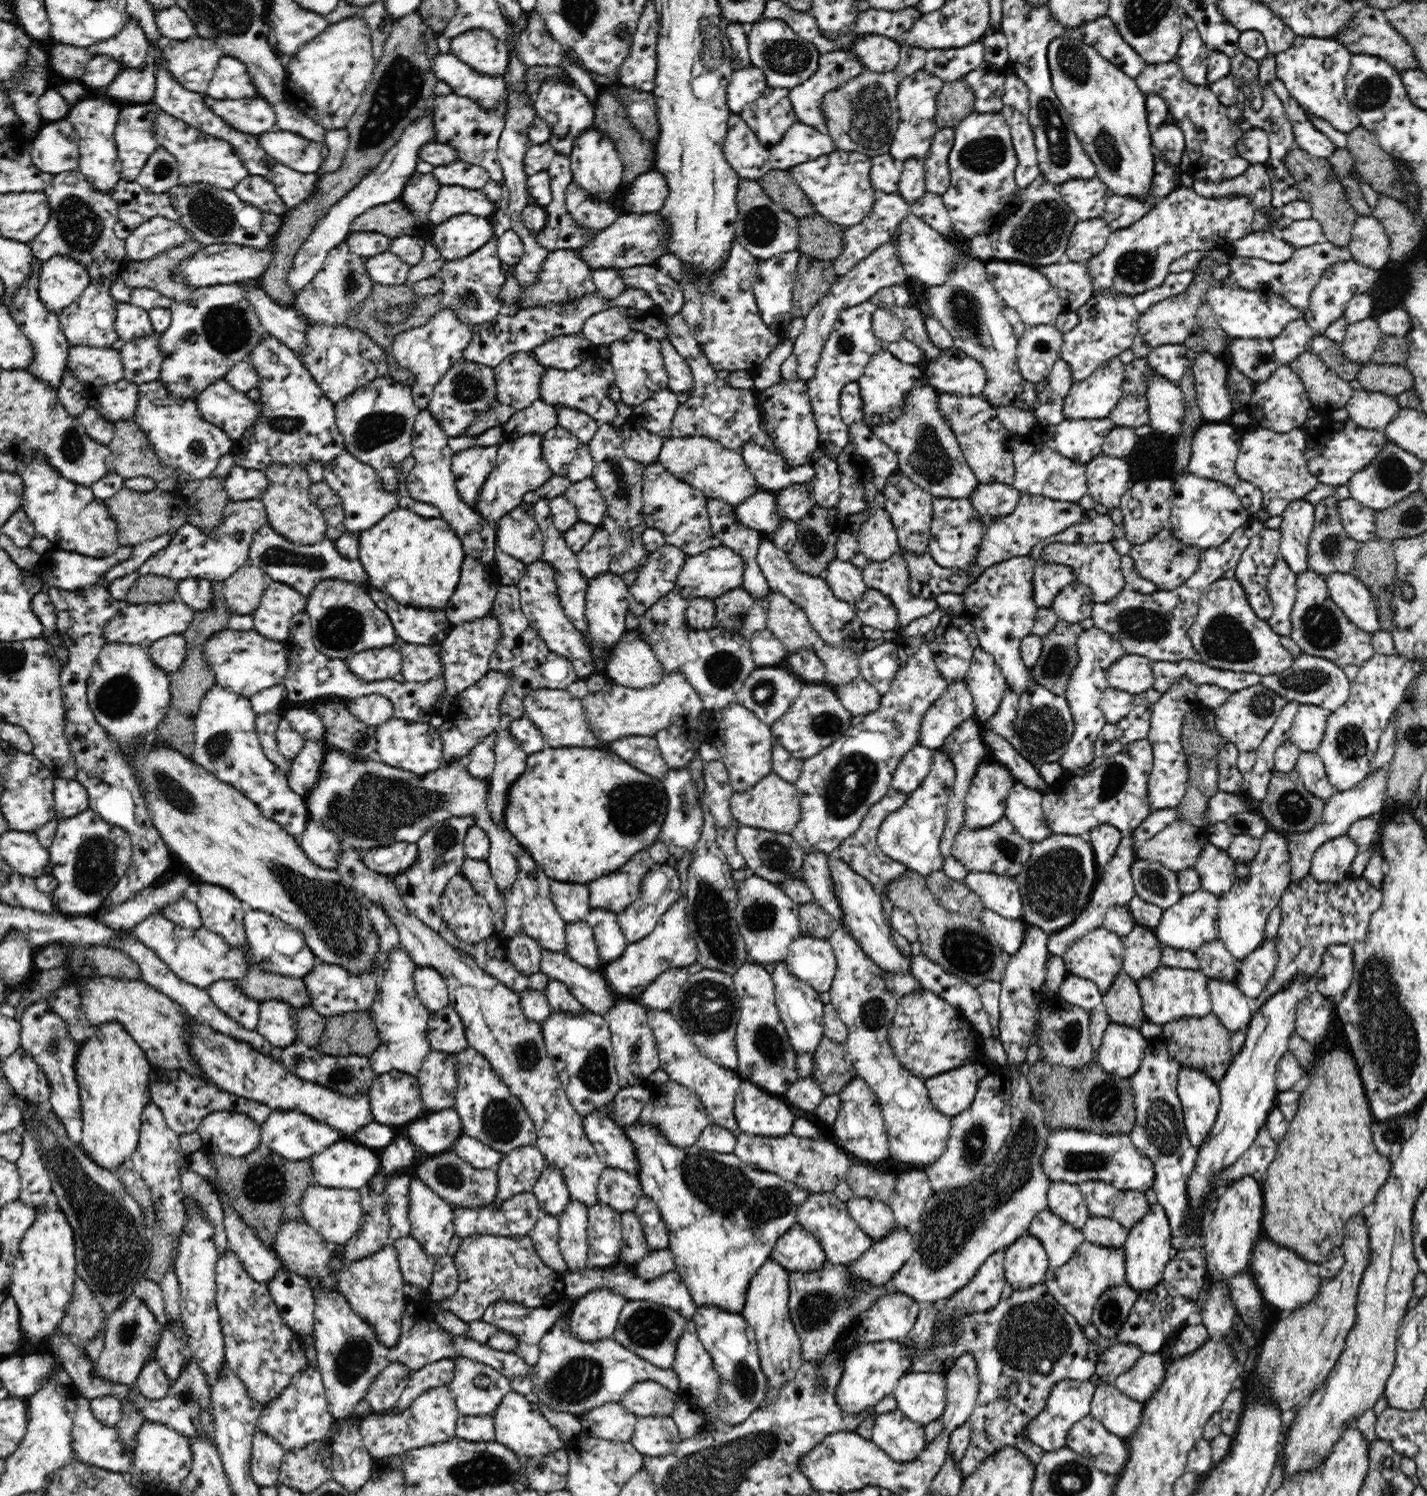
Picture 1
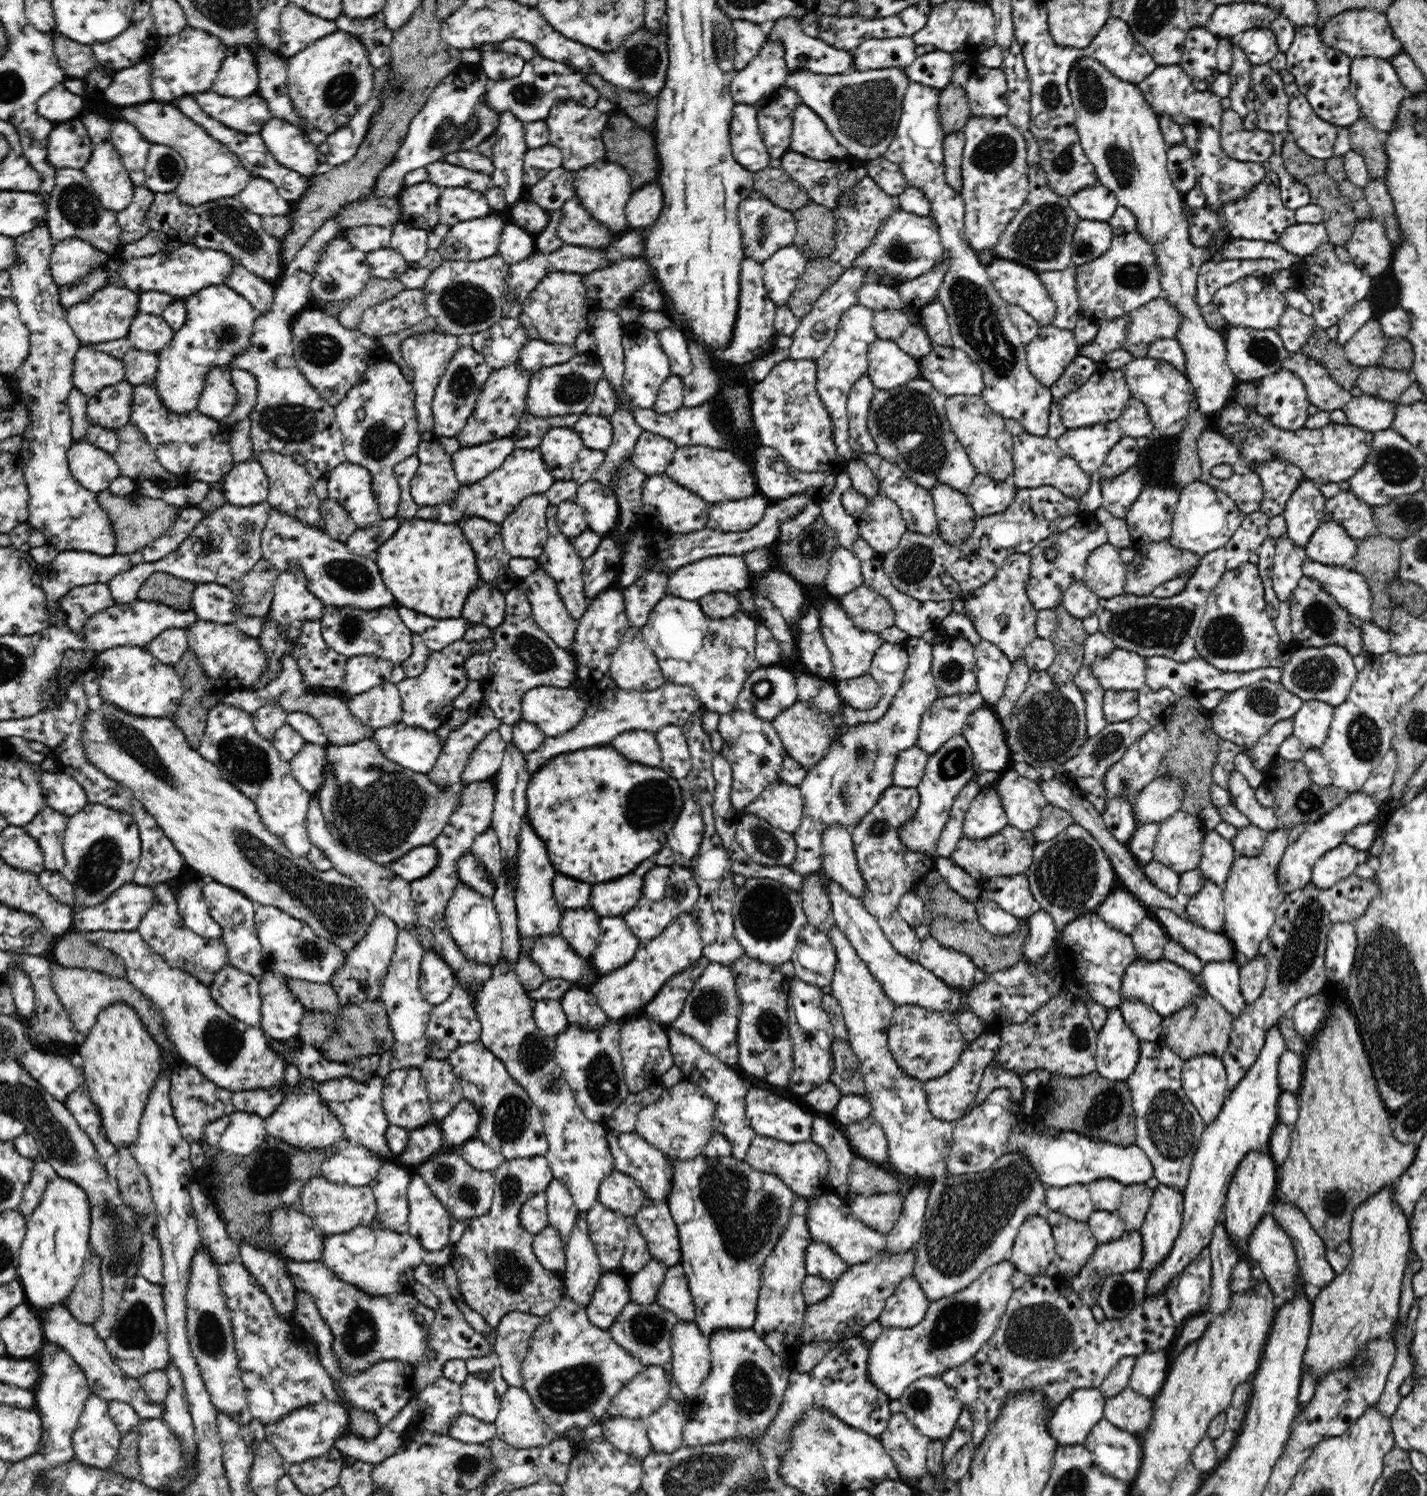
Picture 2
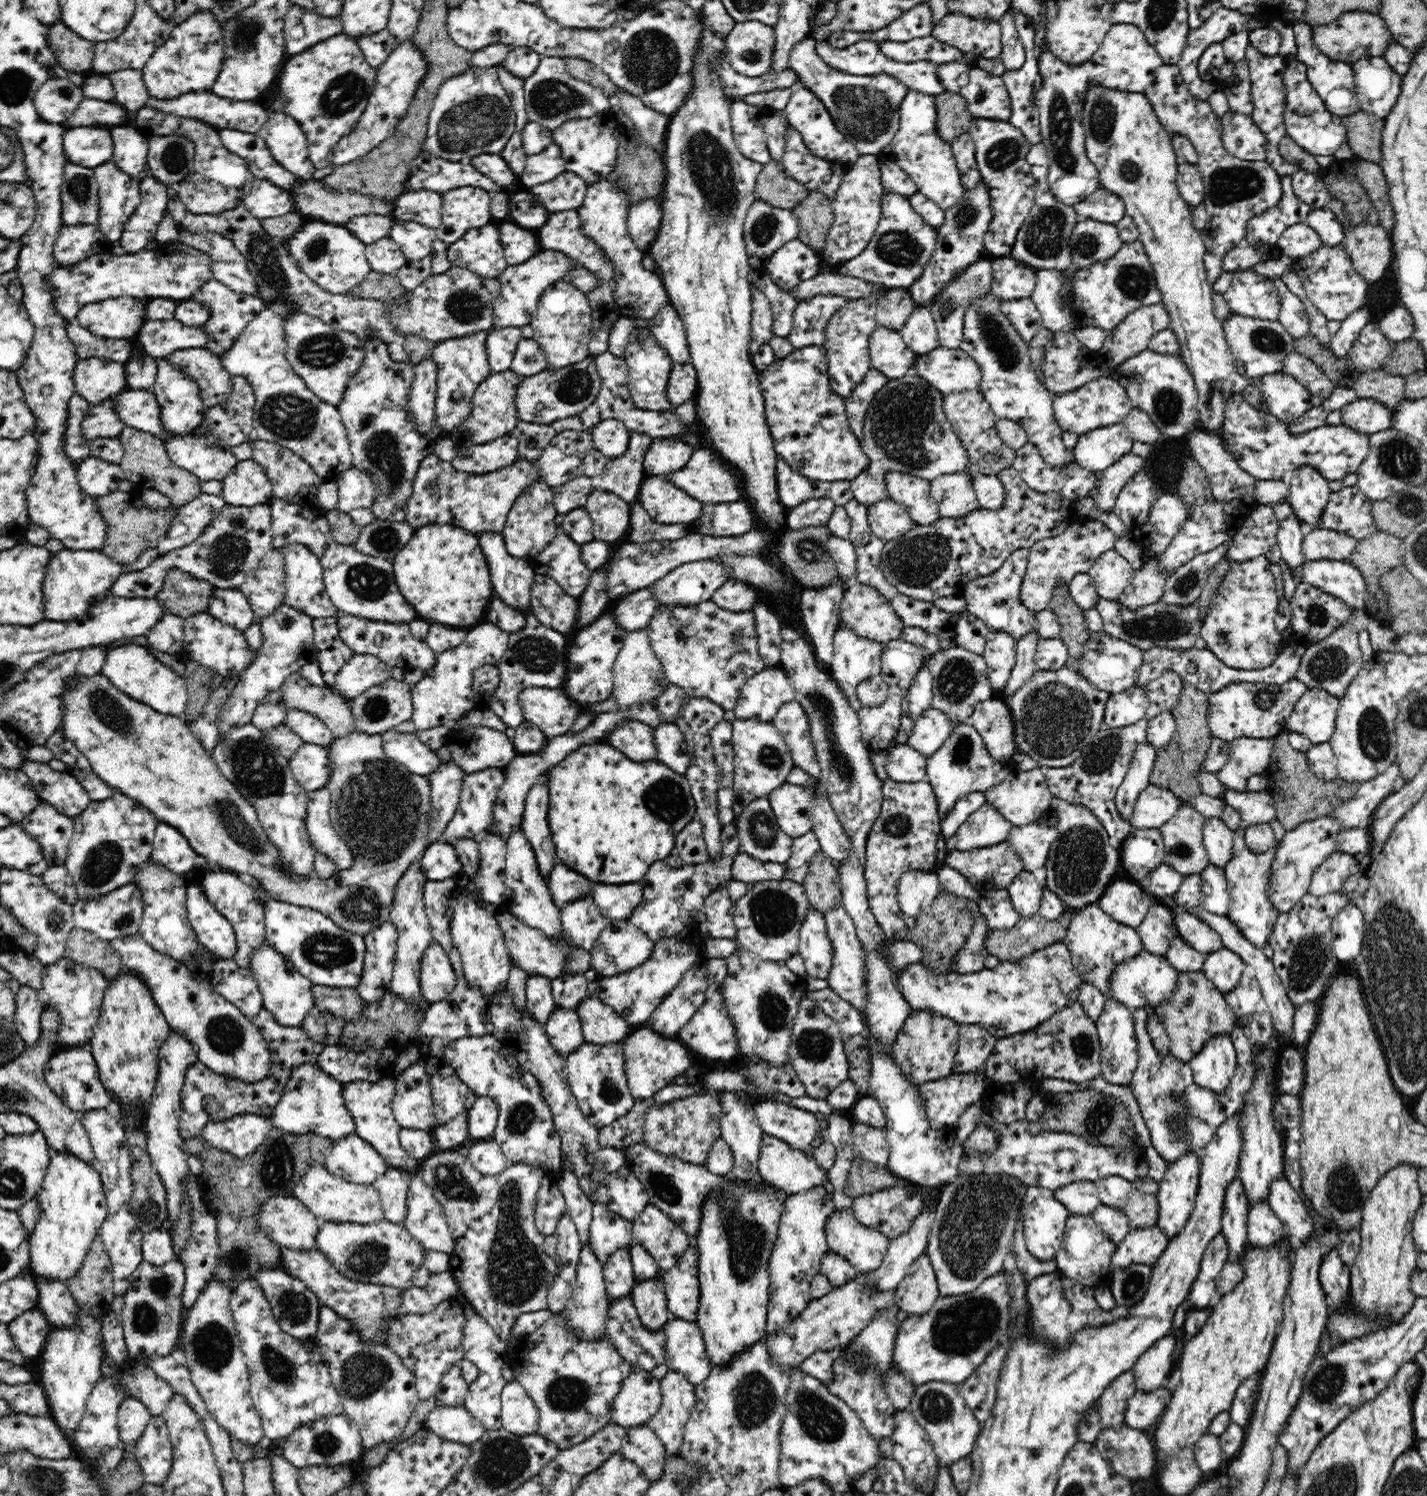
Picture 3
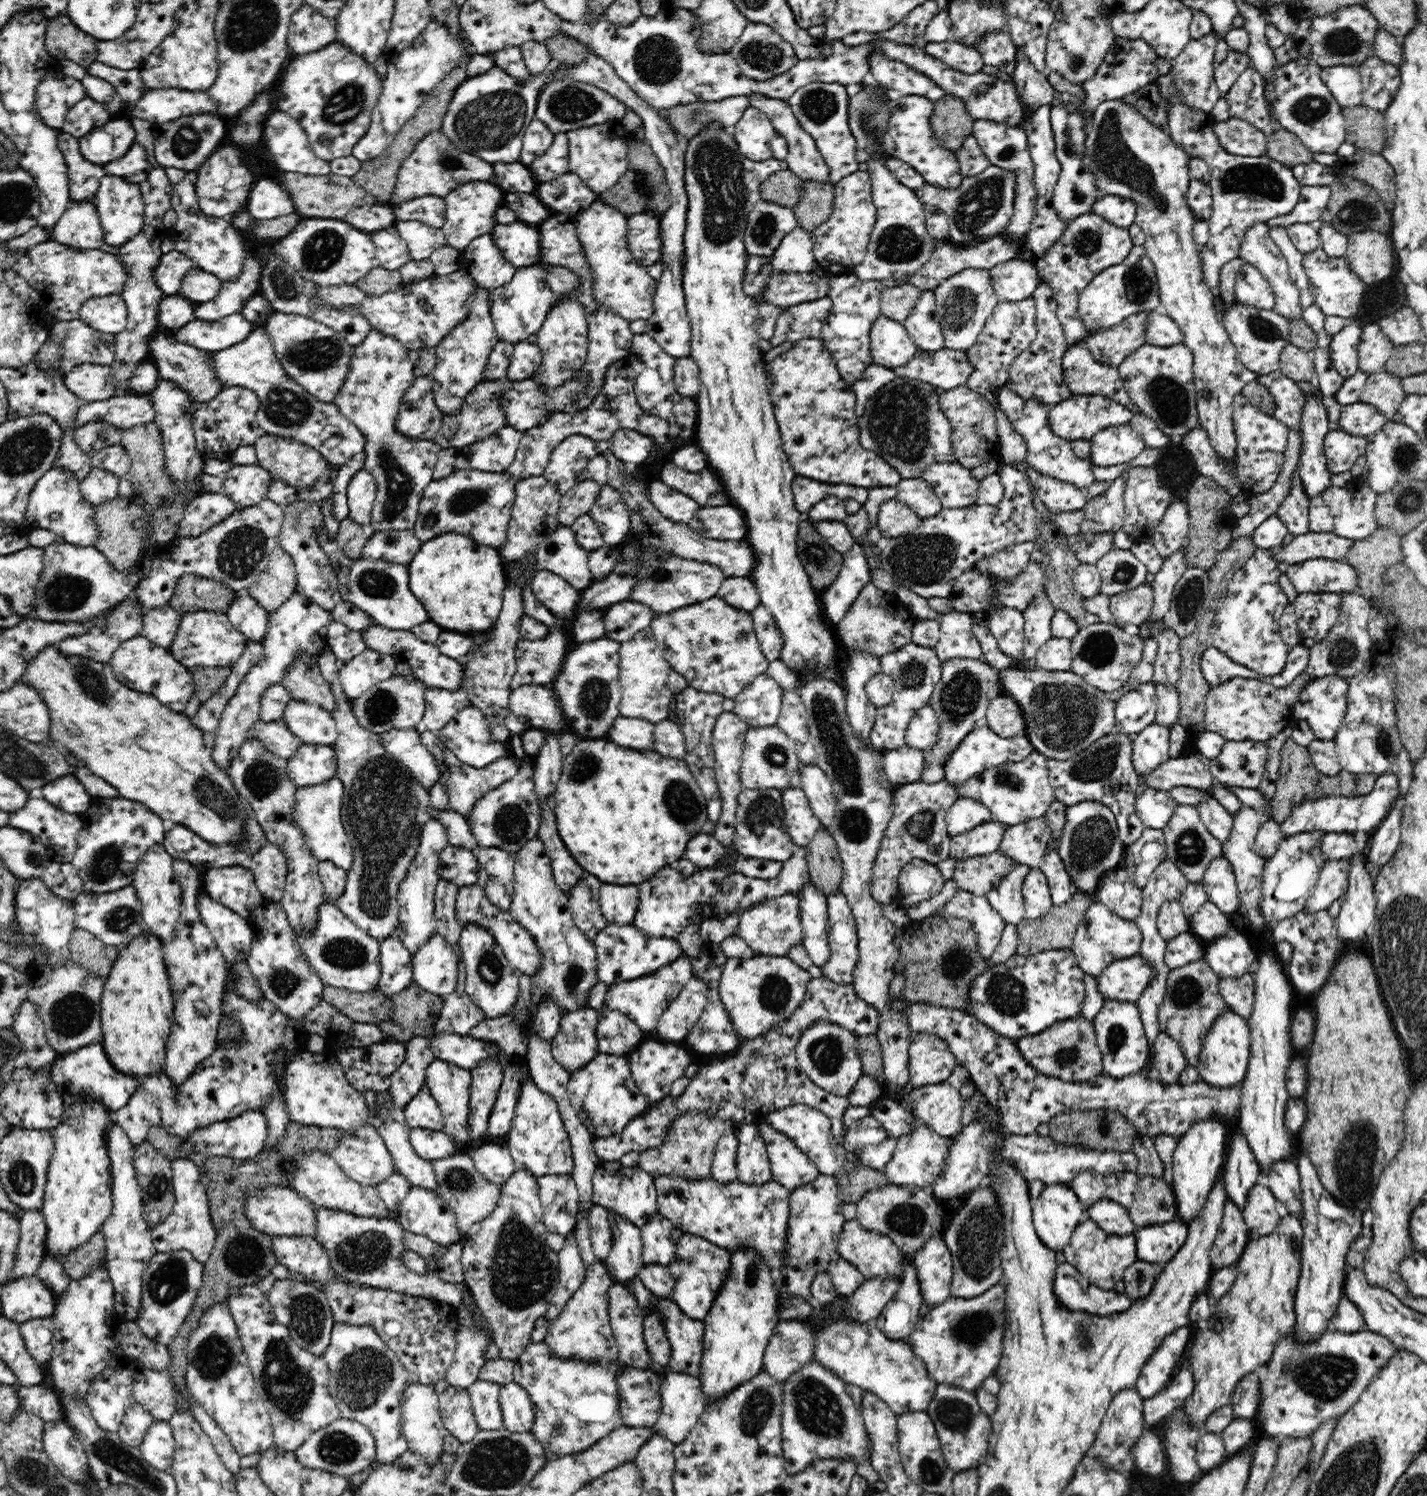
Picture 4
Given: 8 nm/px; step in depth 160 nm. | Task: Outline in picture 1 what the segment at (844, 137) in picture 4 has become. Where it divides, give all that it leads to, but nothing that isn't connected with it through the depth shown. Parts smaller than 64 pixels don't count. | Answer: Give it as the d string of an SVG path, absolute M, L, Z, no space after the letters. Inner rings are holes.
M796 121L786 130L780 142L769 150L770 167L791 172L790 167L834 152L836 148L829 134Z

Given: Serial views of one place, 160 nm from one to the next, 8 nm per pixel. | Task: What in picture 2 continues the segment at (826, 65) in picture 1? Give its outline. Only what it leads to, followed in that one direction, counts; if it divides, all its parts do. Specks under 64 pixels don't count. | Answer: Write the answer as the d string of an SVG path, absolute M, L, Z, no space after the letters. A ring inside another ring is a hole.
M871 38L851 49L852 66L846 72L910 66L917 59L912 38Z

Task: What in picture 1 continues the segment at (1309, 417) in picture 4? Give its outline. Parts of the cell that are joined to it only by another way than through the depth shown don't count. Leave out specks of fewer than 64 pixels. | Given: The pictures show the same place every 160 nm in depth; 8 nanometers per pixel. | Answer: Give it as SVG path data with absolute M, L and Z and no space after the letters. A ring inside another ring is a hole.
M1296 499L1281 515L1279 554L1290 571L1298 576L1307 570L1307 548L1314 527L1314 505Z

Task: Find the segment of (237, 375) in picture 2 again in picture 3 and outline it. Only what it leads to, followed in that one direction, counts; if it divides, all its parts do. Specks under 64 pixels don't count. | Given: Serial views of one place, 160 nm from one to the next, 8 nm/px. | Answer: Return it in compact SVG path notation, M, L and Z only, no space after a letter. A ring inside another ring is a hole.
M242 376L232 378L232 396L224 403L207 409L203 428L219 438L219 446L232 448L252 435L252 408L255 395Z

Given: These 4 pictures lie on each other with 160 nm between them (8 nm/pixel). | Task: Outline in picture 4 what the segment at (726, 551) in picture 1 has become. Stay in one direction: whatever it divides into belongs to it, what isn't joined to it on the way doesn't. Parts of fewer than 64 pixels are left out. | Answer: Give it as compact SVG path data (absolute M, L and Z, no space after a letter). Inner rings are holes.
M670 557L666 562L650 562L637 574L637 585L629 596L630 600L643 602L655 614L666 614L677 608L704 602L717 595L724 582L725 574L717 566L680 557Z

